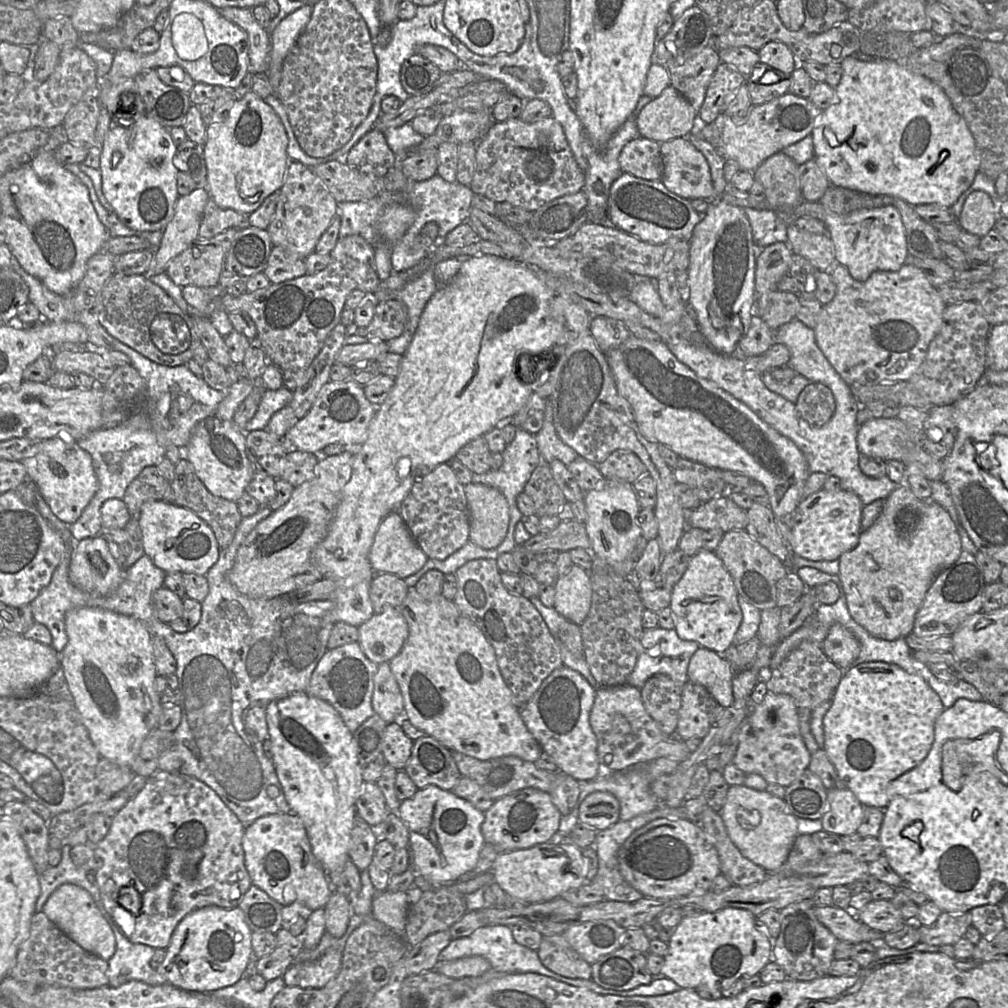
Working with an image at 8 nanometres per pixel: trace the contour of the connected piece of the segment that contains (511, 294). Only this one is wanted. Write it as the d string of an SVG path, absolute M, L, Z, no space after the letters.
M484 255L484 256L474 256L474 257L471 257L471 258L469 258L467 261L465 261L461 265L461 267L460 267L459 271L457 272L457 274L446 285L443 285L443 286L438 288L438 290L431 297L431 299L427 303L426 307L424 308L421 316L420 316L417 329L416 329L416 331L415 331L415 333L413 335L413 338L412 338L412 340L411 340L407 350L403 354L402 363L400 365L399 373L398 373L398 375L395 378L394 386L391 389L391 391L389 392L389 394L388 394L386 400L384 401L384 403L380 404L380 405L375 405L376 406L376 413L375 413L374 417L372 418L372 420L371 420L371 422L369 424L367 439L362 444L361 447L357 447L358 452L354 455L354 461L353 461L353 466L352 466L352 476L351 476L351 479L349 480L349 482L343 488L342 498L341 498L341 501L340 501L340 503L338 504L338 506L336 508L334 517L333 517L333 519L331 521L331 524L329 526L329 529L328 529L328 533L325 536L325 538L317 545L317 547L315 548L315 550L313 552L313 562L314 562L314 565L321 572L321 574L323 575L323 578L329 578L329 579L333 580L335 582L335 584L336 584L336 589L333 592L332 597L329 598L329 599L332 599L335 602L335 607L334 607L334 609L331 612L331 622L332 623L345 622L347 624L350 624L350 625L355 626L355 627L358 628L361 624L363 624L364 622L369 620L374 615L374 611L373 611L373 608L372 608L372 603L371 603L370 596L369 596L370 585L371 585L371 582L372 582L373 578L375 577L374 570L373 570L373 568L372 568L372 566L371 566L371 564L369 562L370 548L371 548L371 546L373 544L376 531L377 531L380 523L382 522L382 520L389 513L398 510L399 505L404 500L404 498L408 495L408 493L409 493L410 489L412 488L412 486L414 485L414 483L419 481L419 480L421 480L425 475L427 475L428 473L433 471L438 465L440 465L442 463L448 463L451 459L456 457L457 452L463 446L465 446L468 442L474 440L477 437L483 437L483 435L485 433L487 433L488 431L490 431L494 427L500 427L501 428L506 423L511 422L512 417L526 404L526 402L529 399L530 395L533 393L533 391L531 389L531 385L528 385L527 383L522 382L520 380L520 370L521 370L521 372L523 372L525 370L525 368L527 368L526 362L531 362L534 359L538 359L540 357L539 355L541 355L542 353L548 351L548 345L550 344L550 342L556 342L557 339L561 336L562 327L560 326L560 324L550 314L550 302L551 302L551 300L552 300L552 298L554 297L555 294L553 292L551 292L547 288L547 286L537 276L537 274L534 272L534 270L531 268L531 266L536 266L536 265L523 264L522 262L518 262L518 261L502 258L502 257L499 257L499 256L496 256L496 255Z

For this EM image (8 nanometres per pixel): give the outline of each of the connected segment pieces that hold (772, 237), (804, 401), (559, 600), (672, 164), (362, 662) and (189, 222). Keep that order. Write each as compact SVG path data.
M746 207L744 212L749 220L752 238L758 249L776 242L788 243L787 225L772 210Z
M810 382L795 402L800 417L809 425L821 427L834 414L836 403L832 391L822 383Z
M578 565L554 583L555 600L553 608L565 619L581 626L591 606L591 582L589 571Z
M679 137L660 144L662 158L661 182L673 194L687 200L703 199L716 201L710 170L705 157L687 140Z
M358 642L328 649L312 673L307 693L329 703L353 733L365 720L375 714L372 694L374 675L377 671L378 665L365 656Z
M198 188L176 202L172 220L163 229L160 246L154 251L145 276L151 278L165 273L169 263L199 239L199 229L207 201L210 199L206 188Z

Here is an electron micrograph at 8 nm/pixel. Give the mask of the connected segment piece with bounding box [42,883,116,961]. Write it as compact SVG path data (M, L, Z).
M71 883L60 885L49 896L42 908L42 912L67 937L89 953L106 961L114 955L116 950L115 936L92 896L84 888Z

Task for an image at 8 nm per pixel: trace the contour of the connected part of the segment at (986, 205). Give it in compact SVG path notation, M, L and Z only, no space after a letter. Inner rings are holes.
M975 190L965 199L957 220L964 231L983 237L994 228L997 218L998 206L994 206L990 195Z

